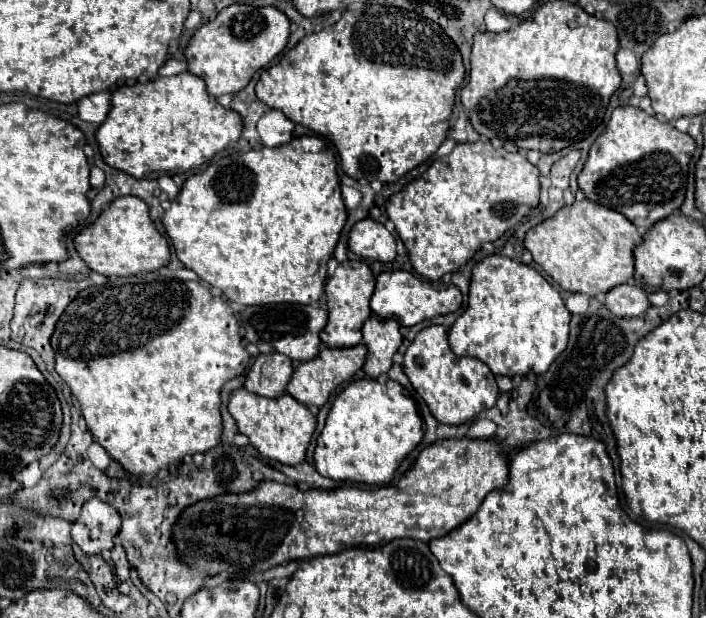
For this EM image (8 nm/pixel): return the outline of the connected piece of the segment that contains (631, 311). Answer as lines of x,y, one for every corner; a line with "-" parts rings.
619,284
605,294
605,306
619,318
641,316
651,304
647,292
637,284

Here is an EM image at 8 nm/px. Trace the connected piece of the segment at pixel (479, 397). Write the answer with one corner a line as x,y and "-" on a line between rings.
431,326
417,332
415,340
405,350
403,372
407,374
415,392
427,402
431,414
443,424
457,426
471,422
483,410
493,408
499,396
493,372
481,360
455,356
447,342
447,330
441,326

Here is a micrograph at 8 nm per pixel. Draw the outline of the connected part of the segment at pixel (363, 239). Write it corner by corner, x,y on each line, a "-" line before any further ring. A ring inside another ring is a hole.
365,218
351,228
349,250
361,258
391,262
395,260
395,238
383,224

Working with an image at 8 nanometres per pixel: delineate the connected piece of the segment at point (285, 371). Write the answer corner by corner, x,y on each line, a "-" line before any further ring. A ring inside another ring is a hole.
279,352
259,354
245,376
245,388
259,396
277,398
285,394
291,374
293,374
291,358

